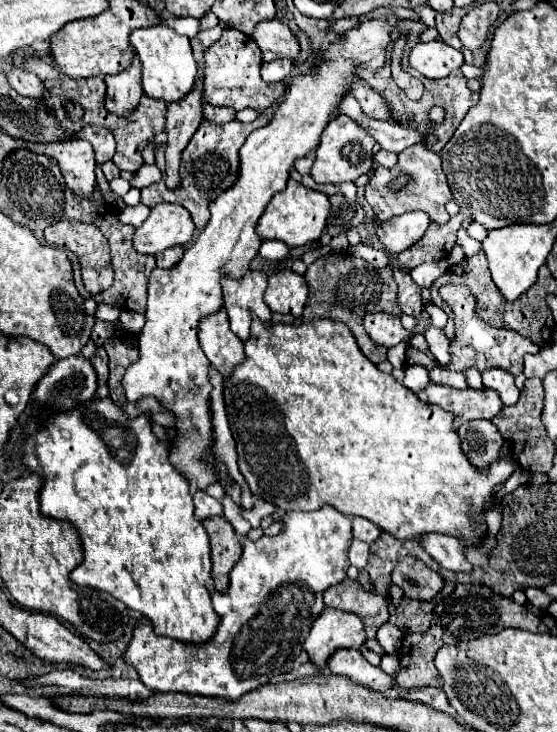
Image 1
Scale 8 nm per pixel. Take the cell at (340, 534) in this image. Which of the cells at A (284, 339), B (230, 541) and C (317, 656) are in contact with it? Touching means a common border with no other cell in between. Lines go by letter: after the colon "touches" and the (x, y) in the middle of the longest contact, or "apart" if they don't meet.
A: touches (320, 507)
B: touches (231, 569)
C: touches (311, 627)

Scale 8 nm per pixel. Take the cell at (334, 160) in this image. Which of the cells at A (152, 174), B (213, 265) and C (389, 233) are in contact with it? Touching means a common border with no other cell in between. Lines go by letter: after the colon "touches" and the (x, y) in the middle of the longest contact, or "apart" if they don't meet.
A: apart
B: touches (323, 130)
C: apart

